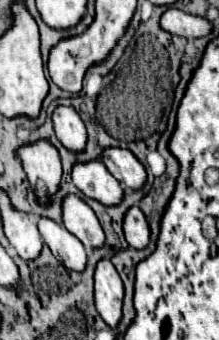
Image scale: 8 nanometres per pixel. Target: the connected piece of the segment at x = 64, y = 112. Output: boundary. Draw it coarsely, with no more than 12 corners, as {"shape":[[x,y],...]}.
{"shape":[[74,107],[52,113],[56,137],[66,149],[82,151],[86,127]]}

